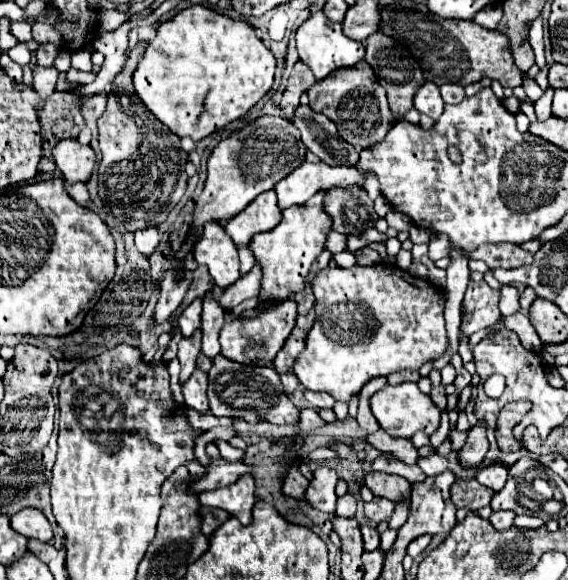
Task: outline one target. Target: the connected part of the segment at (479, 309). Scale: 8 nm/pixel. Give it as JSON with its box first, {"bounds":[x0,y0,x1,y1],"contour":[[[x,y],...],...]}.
{"bounds":[461,281,501,335],"contour":[[[469,281],[463,307],[467,313],[467,319],[463,317],[463,323],[461,323],[461,329],[465,335],[491,327],[501,319],[499,291],[491,289],[485,281],[479,281],[479,283]]]}

